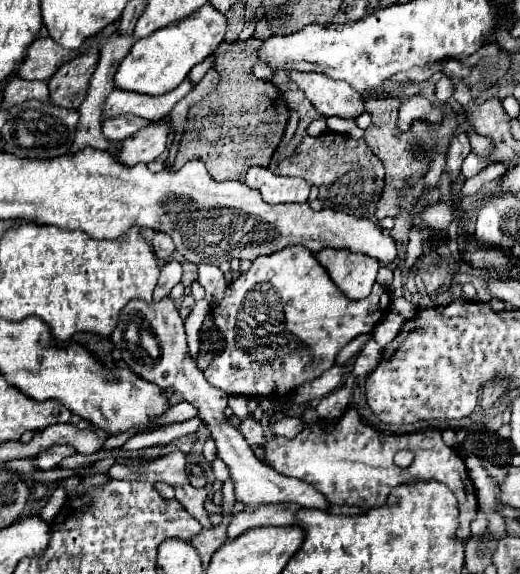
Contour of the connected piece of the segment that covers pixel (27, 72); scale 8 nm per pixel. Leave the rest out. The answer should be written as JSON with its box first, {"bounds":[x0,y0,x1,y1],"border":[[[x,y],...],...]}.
{"bounds":[18,37,60,81],"border":[[[50,37],[46,39],[36,39],[24,59],[22,65],[18,67],[18,77],[20,79],[38,79],[38,81],[48,81],[60,67],[60,45],[54,43]]]}

